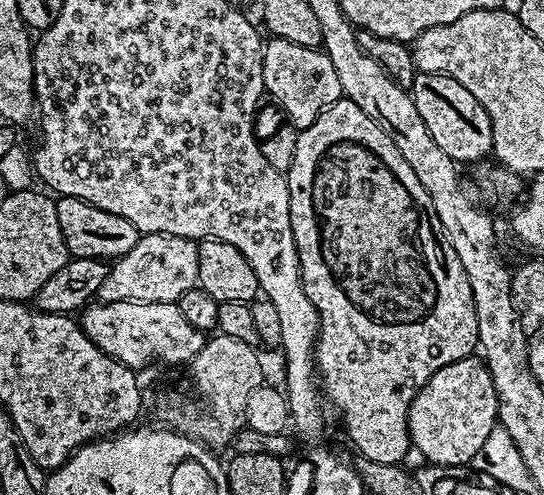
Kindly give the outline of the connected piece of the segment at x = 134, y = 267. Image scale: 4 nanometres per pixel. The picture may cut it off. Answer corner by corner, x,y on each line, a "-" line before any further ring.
147,232
139,235
136,246
132,246
128,254
110,264
110,273
108,278
104,278
104,286
100,286
97,299
104,304
108,302
172,304
185,292
196,287
199,270
198,241
180,238
176,234

